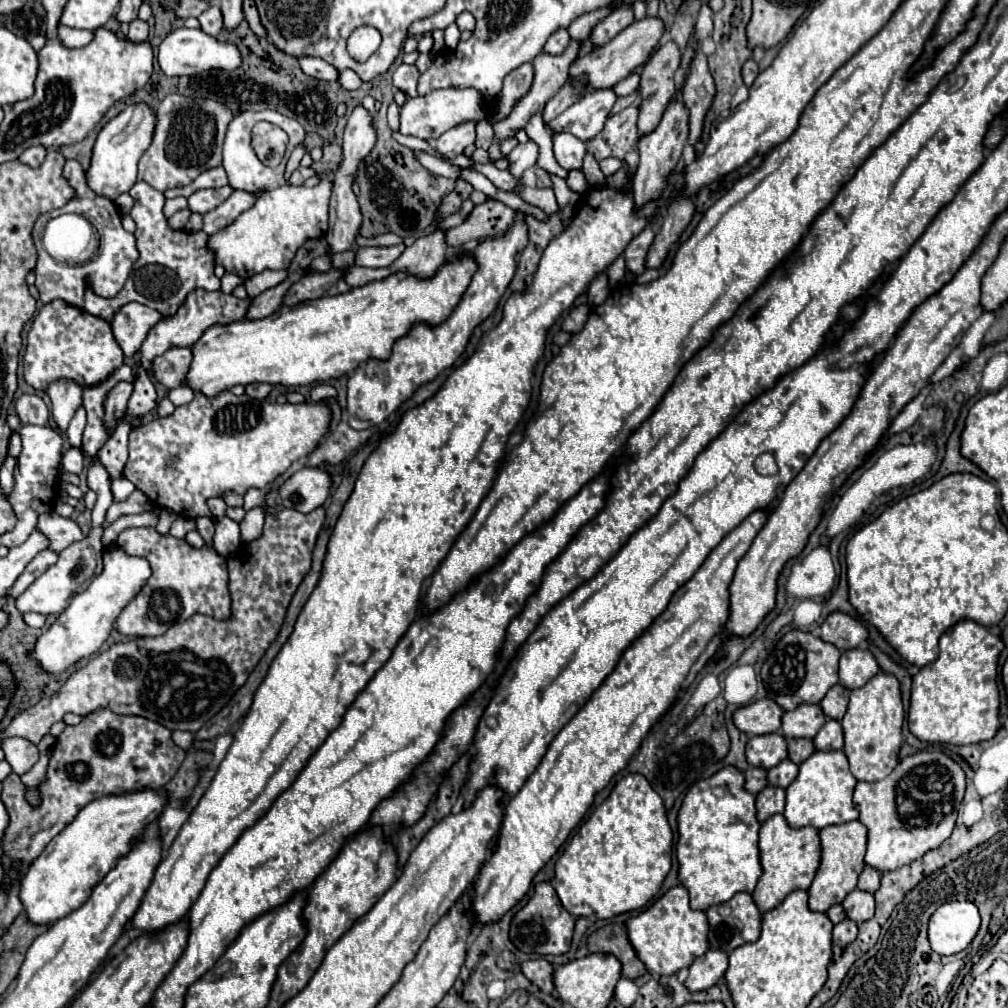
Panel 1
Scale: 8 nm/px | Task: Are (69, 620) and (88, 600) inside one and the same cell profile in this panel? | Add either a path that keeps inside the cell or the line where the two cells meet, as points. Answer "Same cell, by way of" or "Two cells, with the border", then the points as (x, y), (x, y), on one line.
Same cell, by way of (78, 609)

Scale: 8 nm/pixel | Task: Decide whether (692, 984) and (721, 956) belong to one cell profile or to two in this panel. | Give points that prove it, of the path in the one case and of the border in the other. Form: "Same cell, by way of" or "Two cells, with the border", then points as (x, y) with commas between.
Same cell, by way of (711, 976)

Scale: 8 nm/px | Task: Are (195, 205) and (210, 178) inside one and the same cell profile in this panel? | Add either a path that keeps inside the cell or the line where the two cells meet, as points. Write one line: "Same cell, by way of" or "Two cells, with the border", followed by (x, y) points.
Two cells, with the border (188, 198), (199, 189), (221, 188), (228, 184)

